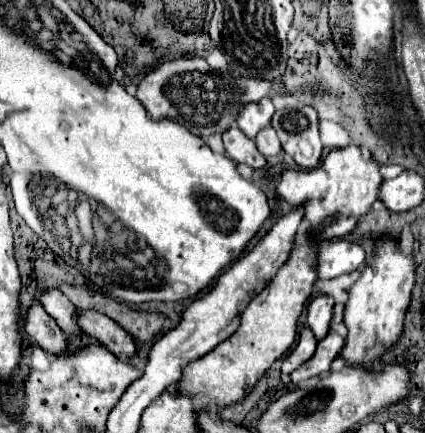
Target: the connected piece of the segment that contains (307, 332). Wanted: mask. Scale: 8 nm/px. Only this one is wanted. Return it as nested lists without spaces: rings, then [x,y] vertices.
[[[303,328],[301,334],[299,334],[299,340],[295,344],[295,348],[289,352],[287,358],[283,358],[281,372],[283,374],[291,374],[295,368],[299,368],[301,364],[305,364],[315,354],[315,348],[317,348],[317,338],[313,336],[311,328]]]

